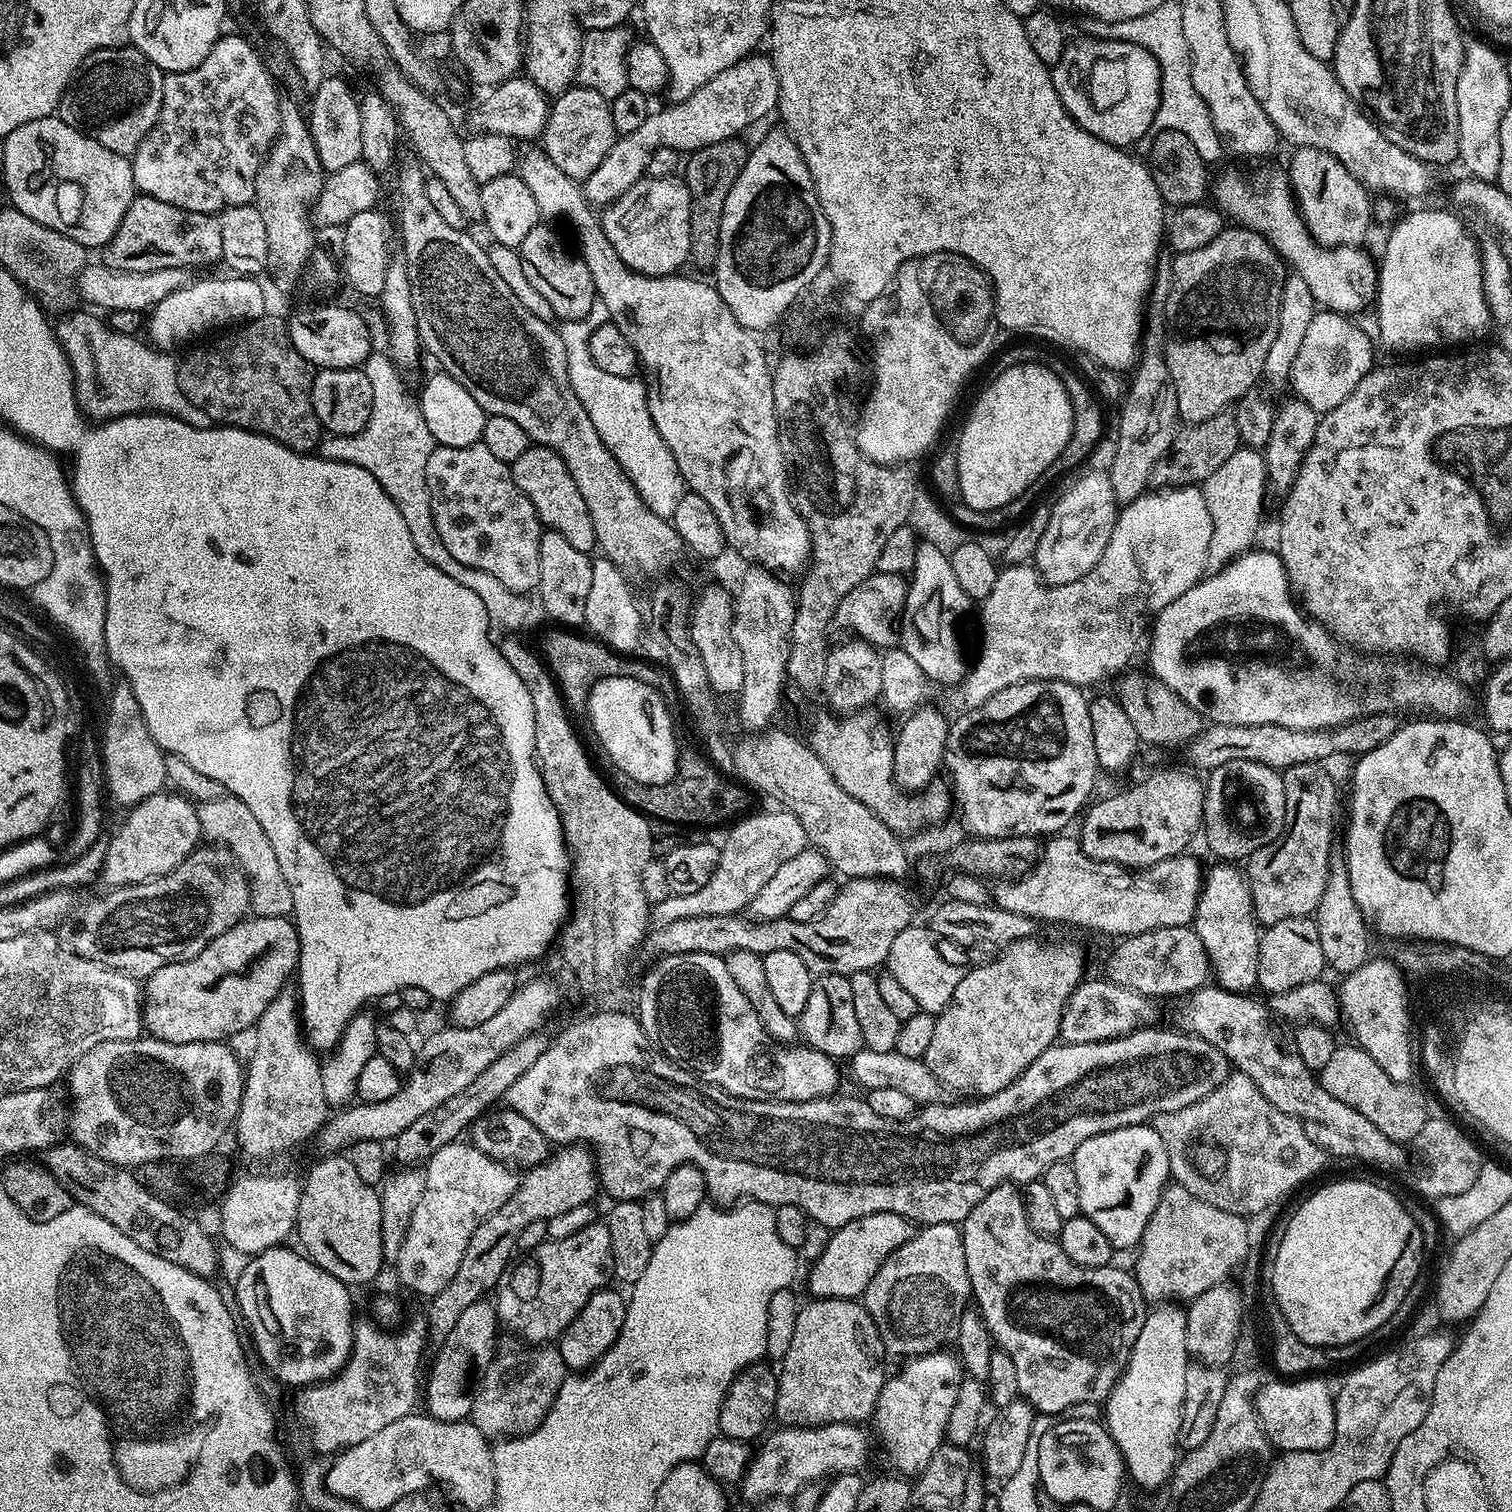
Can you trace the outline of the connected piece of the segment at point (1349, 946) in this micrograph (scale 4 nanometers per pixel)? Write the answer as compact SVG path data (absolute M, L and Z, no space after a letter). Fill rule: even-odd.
M1340 858L1333 859L1328 871L1326 890L1314 913L1314 919L1318 926L1318 938L1321 939L1322 952L1325 963L1340 972L1348 975L1362 966L1370 958L1368 952L1368 932L1370 933L1364 915L1358 910L1354 902L1353 891L1350 890L1349 872L1347 863Z

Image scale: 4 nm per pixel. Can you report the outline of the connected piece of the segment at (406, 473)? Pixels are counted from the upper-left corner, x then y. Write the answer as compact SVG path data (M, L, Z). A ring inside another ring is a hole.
M373 350L365 358L362 371L370 381L372 395L370 418L366 426L353 436L325 435L320 441L318 455L330 462L344 462L370 470L370 474L378 478L378 486L382 486L382 490L390 494L394 506L398 506L398 514L402 514L418 554L422 554L426 562L438 566L442 574L456 572L456 568L462 567L462 562L453 558L450 550L442 546L442 538L438 538L430 506L430 490L426 486L426 458L430 458L432 451L438 447L436 439L430 430L426 430L420 405L413 395L411 398L408 394L400 378L401 371L387 351Z

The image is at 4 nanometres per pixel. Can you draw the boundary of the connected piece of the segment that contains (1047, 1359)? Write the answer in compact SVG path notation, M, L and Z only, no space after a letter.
M1015 1184L991 1188L970 1210L962 1225L966 1270L972 1283L971 1299L986 1322L992 1343L1006 1353L1018 1370L1020 1396L1037 1413L1059 1417L1082 1402L1100 1404L1108 1399L1126 1362L1149 1309L1135 1275L1117 1266L1095 1268L1070 1262L1055 1239L1040 1236L1026 1222L1021 1189Z

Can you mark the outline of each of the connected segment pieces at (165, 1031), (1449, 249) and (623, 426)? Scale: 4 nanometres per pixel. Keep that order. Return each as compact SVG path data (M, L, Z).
M249 915L243 920L239 920L234 926L230 926L230 930L226 930L222 934L218 934L218 938L214 938L214 942L210 942L210 946L206 946L206 950L202 950L202 954L194 954L194 958L190 958L186 962L174 962L162 966L155 972L153 976L147 977L146 983L142 988L142 1003L144 1005L144 1026L149 1037L157 1040L165 1040L166 1042L178 1042L185 1044L186 1042L206 1042L214 1040L217 1042L227 1041L227 1036L236 1036L239 1032L246 1033L251 1029L260 1017L262 1012L274 1001L276 995L285 991L288 975L297 971L300 963L300 939L296 933L296 925L287 916L257 916Z
M1424 208L1409 216L1401 215L1391 225L1392 232L1387 233L1385 254L1378 260L1374 313L1380 327L1379 343L1384 343L1396 352L1424 354L1429 350L1447 349L1444 348L1447 344L1468 346L1471 340L1486 335L1488 328L1490 332L1493 327L1492 312L1484 293L1480 246L1469 225L1455 211L1452 212L1443 212L1440 208Z
M596 299L594 306L580 320L565 320L558 331L566 346L568 355L568 373L570 386L574 394L578 394L578 402L586 406L586 414L590 414L590 422L594 422L594 430L602 438L610 454L620 463L622 470L635 486L642 502L654 510L654 514L671 518L686 491L682 474L678 470L678 462L674 462L674 454L662 442L662 434L654 426L654 418L650 418L648 405L648 389L645 381L627 376L614 378L614 374L606 374L590 358L590 334L598 330L598 326L609 323L606 306Z

